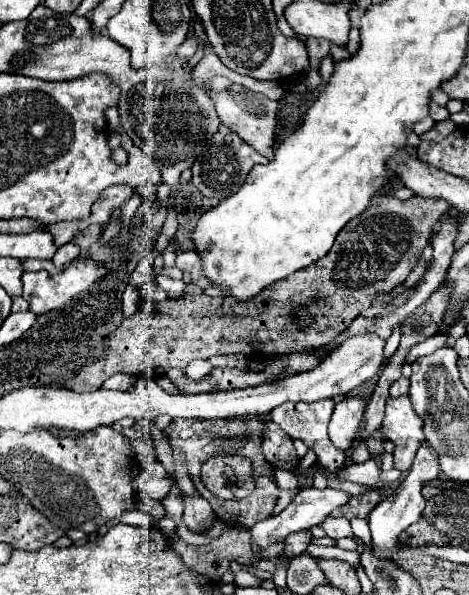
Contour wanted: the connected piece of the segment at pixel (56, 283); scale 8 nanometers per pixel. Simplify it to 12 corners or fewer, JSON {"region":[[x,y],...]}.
{"region":[[90,259],[56,275],[22,273],[22,297],[42,315],[66,305],[104,273]]}

